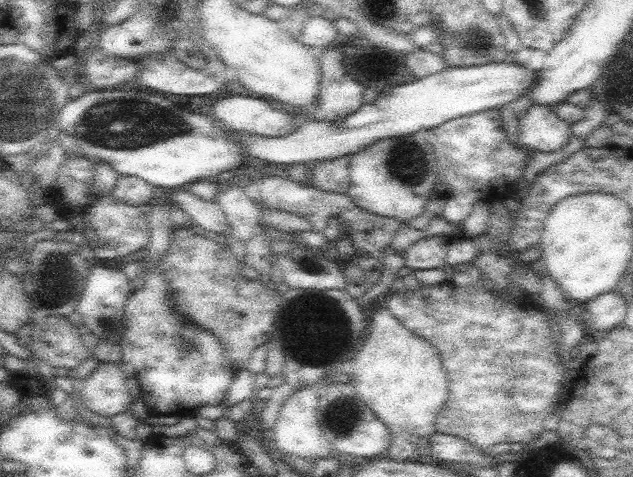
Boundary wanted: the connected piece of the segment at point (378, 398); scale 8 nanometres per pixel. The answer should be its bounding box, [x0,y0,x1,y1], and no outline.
[351,304,449,461]

